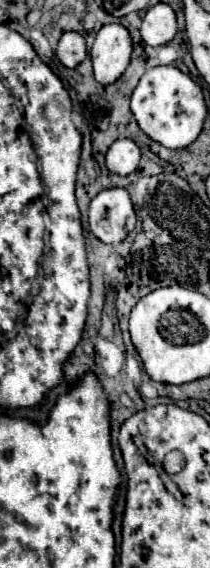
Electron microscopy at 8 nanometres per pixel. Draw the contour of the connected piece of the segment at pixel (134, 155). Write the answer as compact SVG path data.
M118 138L106 154L108 170L118 176L132 174L138 168L138 162L140 162L140 148L128 138Z

